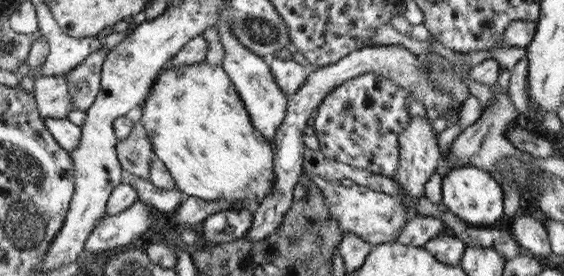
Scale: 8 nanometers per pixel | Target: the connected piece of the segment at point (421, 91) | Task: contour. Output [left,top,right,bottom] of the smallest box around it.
[246,45,451,240]

